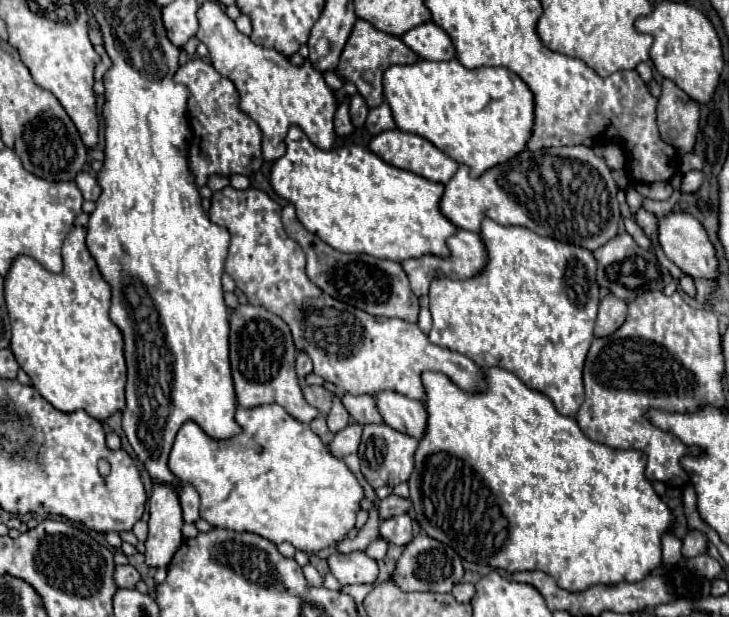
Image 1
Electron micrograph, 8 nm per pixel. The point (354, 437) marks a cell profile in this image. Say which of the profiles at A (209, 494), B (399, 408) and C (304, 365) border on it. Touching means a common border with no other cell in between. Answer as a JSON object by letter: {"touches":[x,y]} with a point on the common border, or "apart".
{"A":{"touches":[331,453]},"B":"apart","C":"apart"}

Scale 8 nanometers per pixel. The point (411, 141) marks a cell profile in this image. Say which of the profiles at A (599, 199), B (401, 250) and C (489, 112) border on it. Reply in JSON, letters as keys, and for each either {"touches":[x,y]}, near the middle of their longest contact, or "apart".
{"A":{"touches":[452,175]},"B":{"touches":[403,169]},"C":{"touches":[431,143]}}

